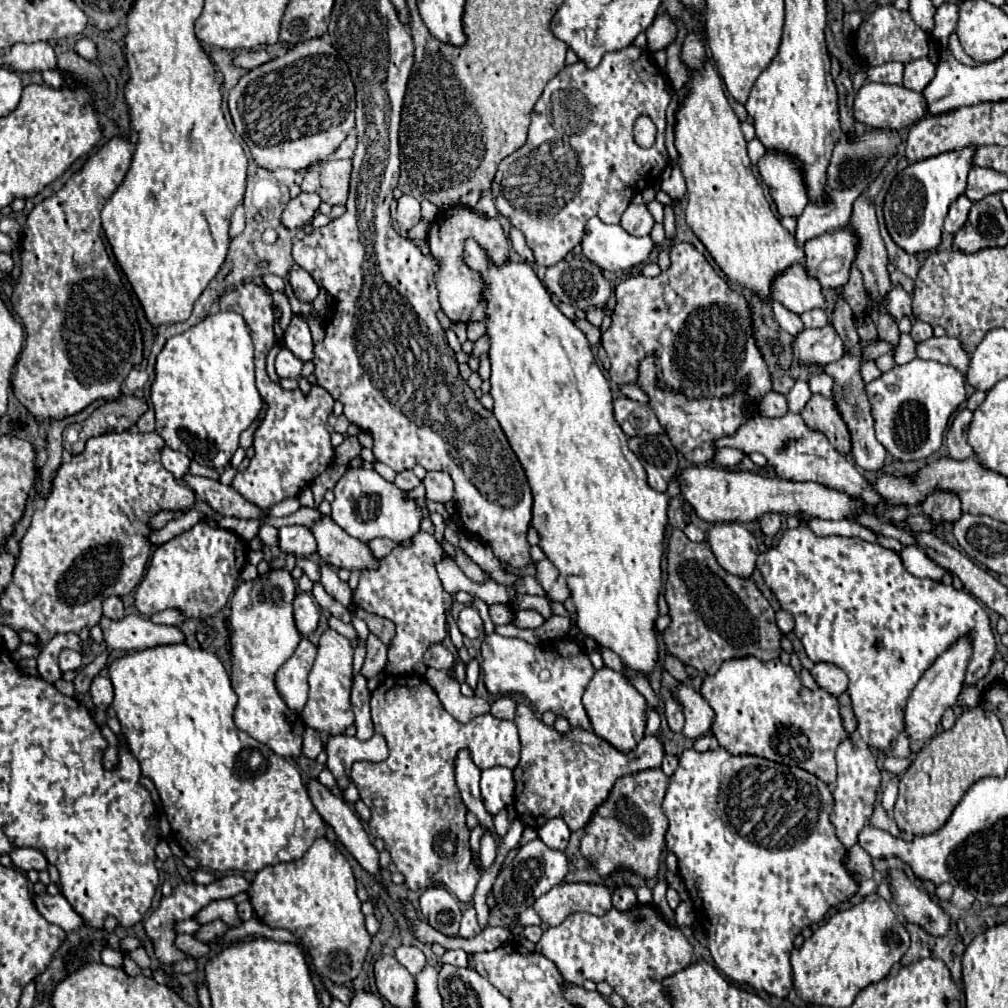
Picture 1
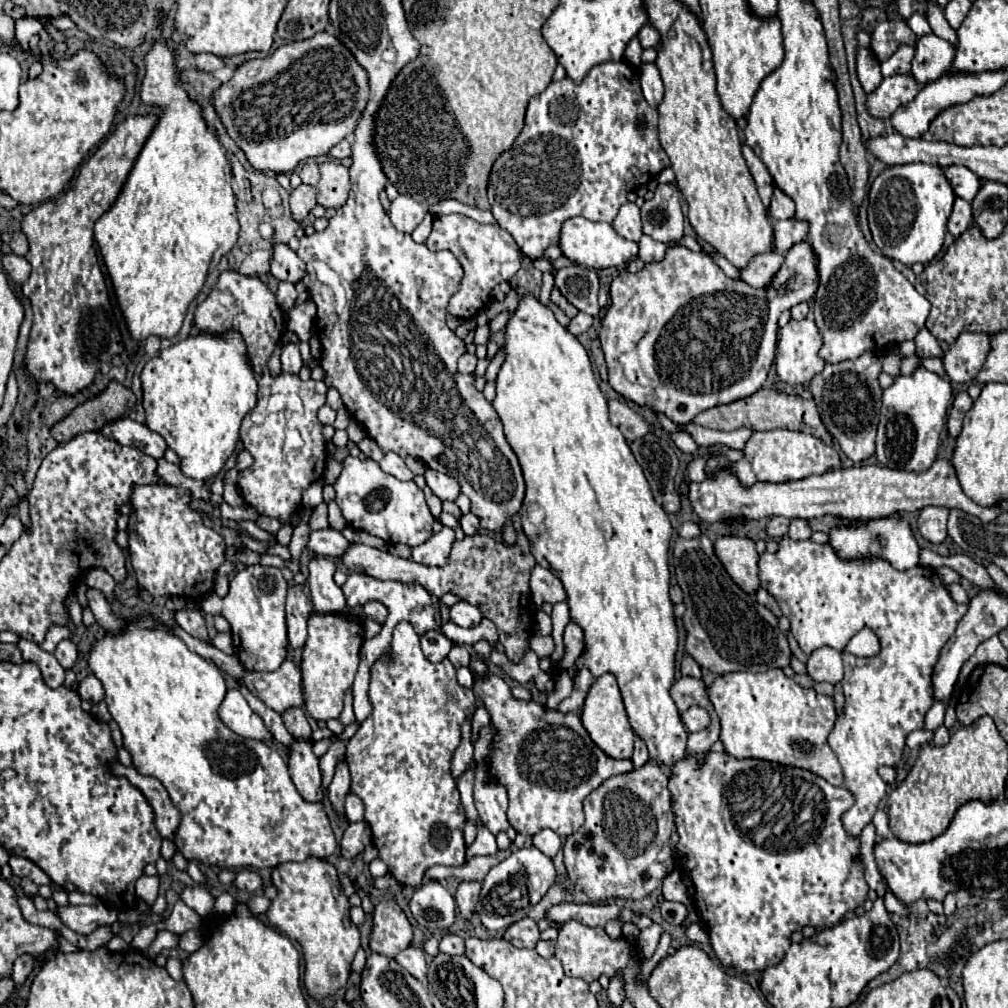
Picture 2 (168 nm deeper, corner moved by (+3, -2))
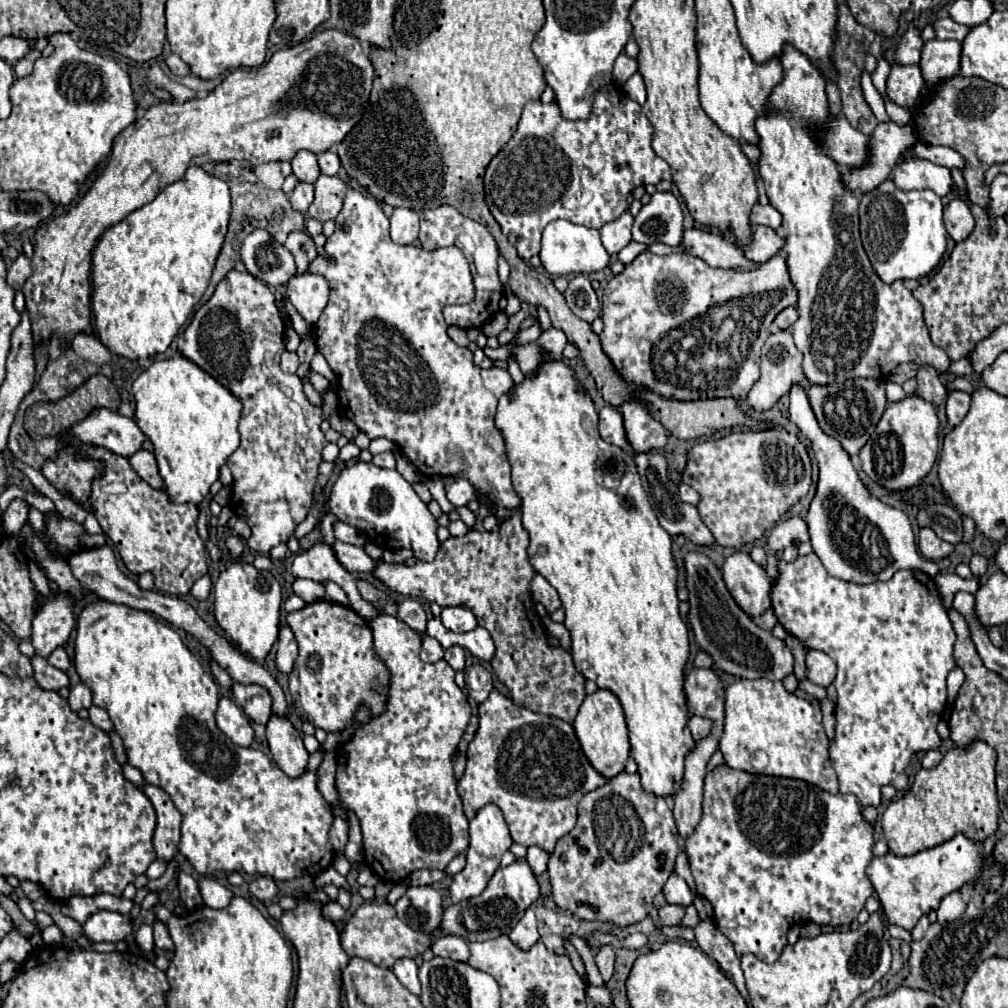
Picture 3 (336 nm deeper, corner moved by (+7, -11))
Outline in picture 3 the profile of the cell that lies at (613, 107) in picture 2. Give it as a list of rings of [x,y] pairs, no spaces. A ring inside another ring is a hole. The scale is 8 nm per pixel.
[[[613,81],[603,85],[595,93],[589,119],[571,121],[565,119],[555,103],[531,101],[523,107],[523,115],[511,141],[493,157],[485,175],[485,203],[515,245],[521,259],[529,261],[541,249],[541,233],[547,223],[555,219],[567,219],[577,225],[601,229],[605,223],[615,221],[627,211],[627,195],[639,185],[657,185],[659,181],[671,181],[669,165],[655,155],[651,147],[653,127],[641,111],[641,107],[625,95],[625,91]]]

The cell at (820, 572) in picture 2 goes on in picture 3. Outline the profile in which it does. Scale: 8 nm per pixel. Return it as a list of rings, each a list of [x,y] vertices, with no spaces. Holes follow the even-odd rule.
[[[809,553],[805,557],[797,557],[795,561],[787,563],[781,557],[777,559],[777,579],[773,583],[771,589],[771,603],[773,603],[773,611],[779,619],[779,623],[785,627],[785,631],[793,637],[797,637],[807,649],[819,649],[825,651],[831,659],[835,659],[837,663],[837,671],[839,671],[839,685],[837,685],[837,709],[835,709],[835,737],[829,741],[829,755],[831,755],[831,765],[837,771],[839,777],[839,791],[841,793],[853,793],[857,795],[861,807],[879,807],[881,805],[881,785],[893,785],[895,789],[905,789],[907,787],[907,775],[903,773],[905,767],[909,765],[909,759],[913,753],[917,751],[929,751],[929,749],[939,749],[941,745],[941,737],[937,735],[937,723],[941,721],[941,713],[945,709],[945,701],[947,701],[947,675],[949,671],[955,667],[953,663],[953,643],[957,641],[957,635],[951,627],[951,621],[947,617],[947,611],[941,603],[941,593],[935,585],[935,579],[929,577],[927,573],[921,571],[897,571],[889,581],[875,581],[869,585],[855,585],[855,583],[847,583],[841,579],[835,579],[827,573],[827,569],[823,567],[821,559],[815,553]]]

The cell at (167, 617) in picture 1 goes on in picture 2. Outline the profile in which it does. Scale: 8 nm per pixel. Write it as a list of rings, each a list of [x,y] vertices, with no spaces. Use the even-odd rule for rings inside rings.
[[[199,608],[177,610],[177,612],[175,612],[175,620],[177,620],[177,624],[179,624],[187,634],[195,636],[195,638],[201,640],[201,642],[211,644],[211,638],[209,638],[209,632],[207,632],[207,626],[205,626],[205,620],[203,620]]]

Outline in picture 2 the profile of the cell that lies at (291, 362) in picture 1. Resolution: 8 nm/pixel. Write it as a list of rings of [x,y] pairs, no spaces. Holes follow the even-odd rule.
[[[287,344],[283,348],[283,352],[281,352],[281,364],[283,364],[283,370],[291,372],[291,374],[297,374],[301,370],[303,360],[301,360],[297,344]]]

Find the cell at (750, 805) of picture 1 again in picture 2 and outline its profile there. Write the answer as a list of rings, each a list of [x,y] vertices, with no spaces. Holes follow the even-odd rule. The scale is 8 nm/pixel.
[[[709,752],[701,766],[693,758],[683,758],[681,762],[677,762],[673,766],[673,772],[675,774],[669,780],[669,790],[673,796],[673,814],[675,814],[675,824],[677,824],[677,832],[679,832],[677,850],[683,854],[685,874],[691,878],[693,888],[695,888],[693,904],[701,916],[701,922],[705,924],[705,928],[709,932],[711,946],[713,946],[717,958],[725,966],[733,966],[741,972],[761,972],[767,966],[775,966],[783,960],[783,956],[789,948],[789,942],[791,942],[791,934],[795,930],[801,930],[803,926],[815,926],[815,928],[835,926],[837,922],[843,920],[843,916],[847,912],[859,908],[865,902],[865,898],[869,894],[869,886],[863,876],[865,866],[863,866],[863,858],[861,858],[861,842],[859,842],[859,836],[857,838],[849,836],[841,822],[841,816],[845,814],[845,810],[849,810],[849,806],[853,806],[853,794],[849,794],[847,788],[831,786],[827,780],[819,778],[817,774],[813,774],[809,770],[781,766],[781,764],[755,760],[755,758],[737,760],[725,752],[721,752],[721,754]]]

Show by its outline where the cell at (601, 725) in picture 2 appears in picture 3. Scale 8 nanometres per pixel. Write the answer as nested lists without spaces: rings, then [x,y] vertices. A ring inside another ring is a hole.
[[[597,689],[593,695],[587,695],[573,721],[573,729],[587,759],[601,775],[611,779],[625,769],[625,763],[629,759],[629,737],[627,737],[623,709],[615,693],[607,689]]]

